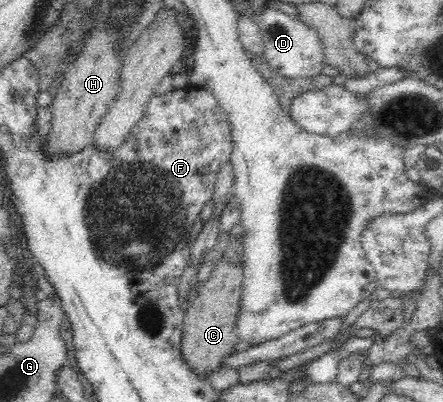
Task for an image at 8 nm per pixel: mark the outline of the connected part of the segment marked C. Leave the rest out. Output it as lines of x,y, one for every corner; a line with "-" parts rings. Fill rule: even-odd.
222,257
216,261
209,279
200,283
200,289
194,301
185,304
184,333
181,353
187,364
201,378
205,373
222,365
222,357
233,352
233,346
240,342
235,334
235,316
238,314
242,296
244,265
232,263

